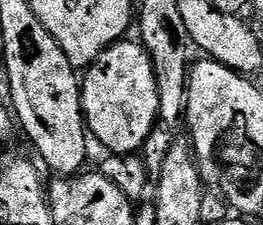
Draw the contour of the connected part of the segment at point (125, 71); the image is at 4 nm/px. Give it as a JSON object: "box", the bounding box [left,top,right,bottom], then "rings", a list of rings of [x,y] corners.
{"box":[81,38,159,154],"rings":[[[124,38],[105,49],[81,80],[85,123],[90,135],[94,139],[96,136],[111,154],[138,153],[159,113],[159,91],[151,59],[142,43],[132,40]]]}

